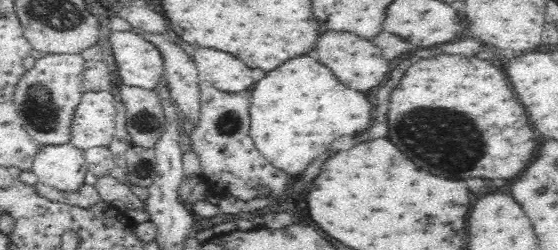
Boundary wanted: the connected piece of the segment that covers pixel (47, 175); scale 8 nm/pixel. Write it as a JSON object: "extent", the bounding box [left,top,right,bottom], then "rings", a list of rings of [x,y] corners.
{"extent":[27,142,88,192],"rings":[[[72,142],[62,146],[41,146],[27,167],[40,183],[64,192],[77,191],[88,174],[83,150]]]}

